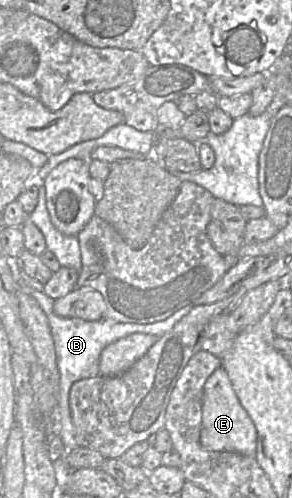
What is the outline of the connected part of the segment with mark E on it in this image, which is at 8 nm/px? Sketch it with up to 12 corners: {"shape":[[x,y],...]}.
{"shape":[[220,366],[203,387],[200,444],[254,457],[257,431]]}

